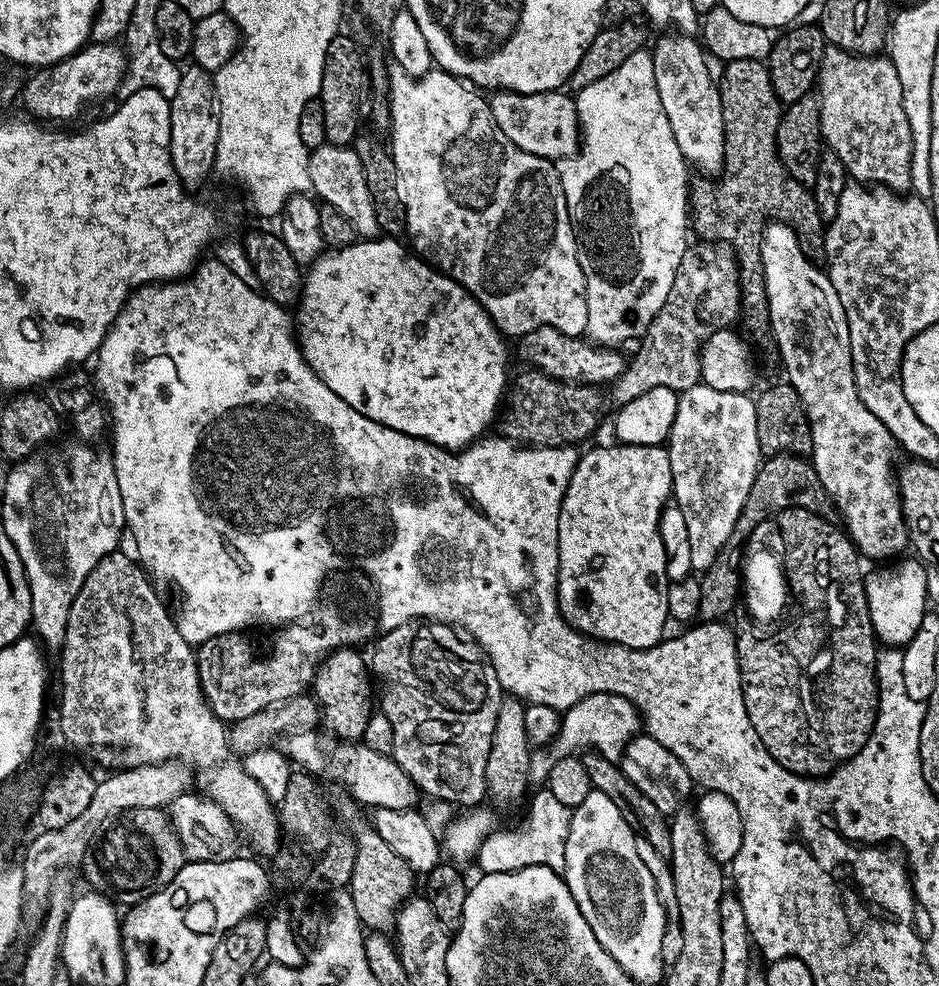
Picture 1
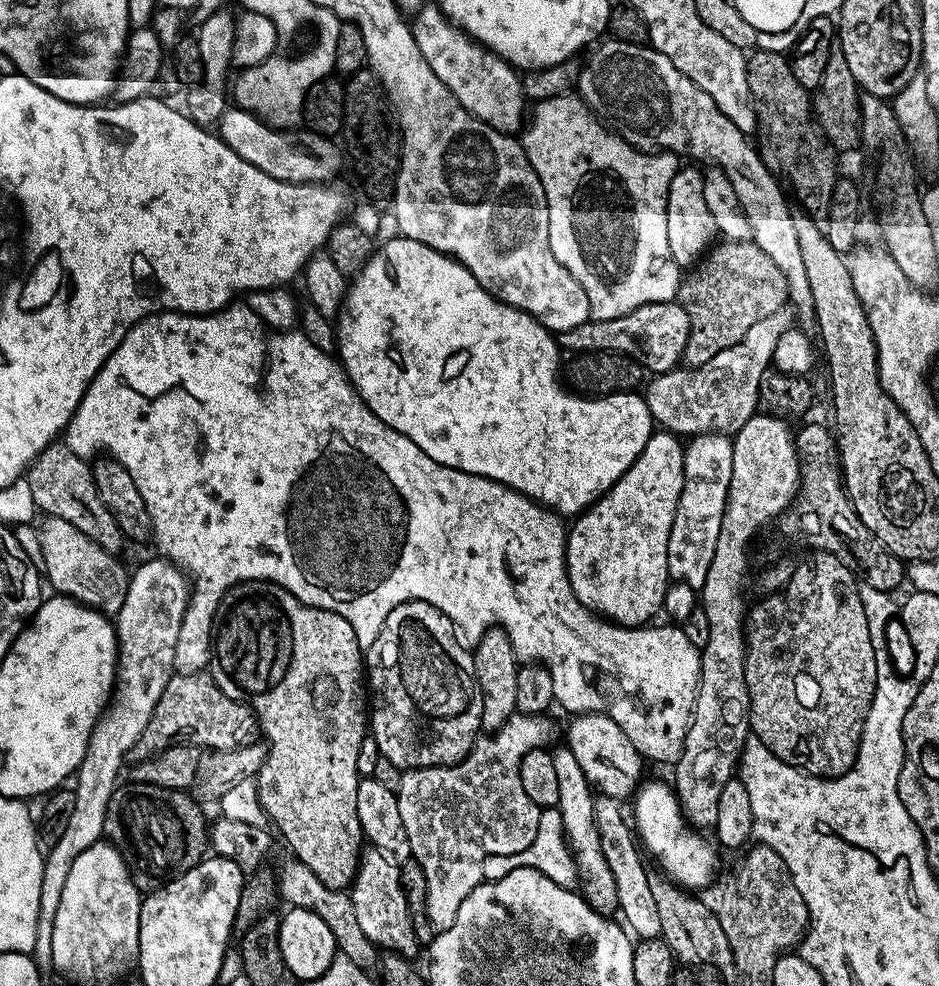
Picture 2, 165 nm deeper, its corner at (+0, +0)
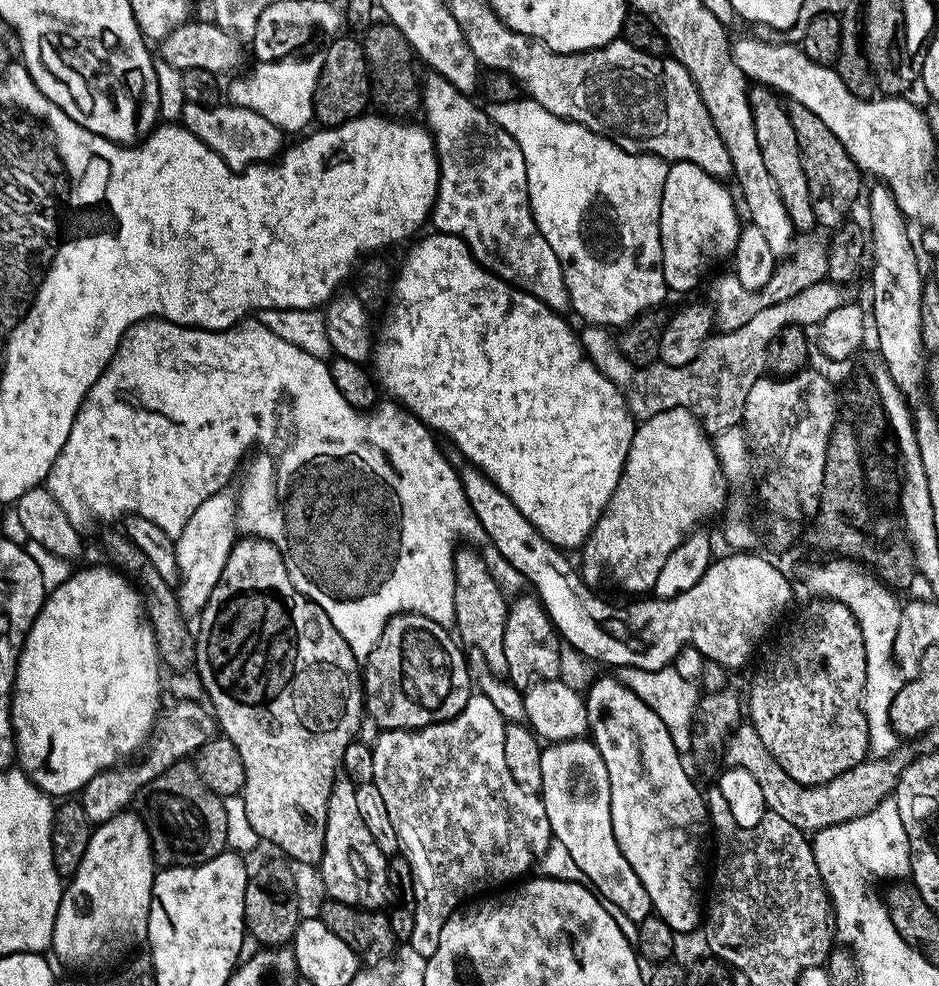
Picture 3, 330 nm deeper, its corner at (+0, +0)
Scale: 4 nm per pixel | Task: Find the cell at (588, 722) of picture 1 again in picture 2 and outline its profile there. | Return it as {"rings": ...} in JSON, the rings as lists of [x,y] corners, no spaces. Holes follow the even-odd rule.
{"rings":[[[518,712],[511,715],[502,727],[491,734],[484,734],[477,739],[475,746],[468,752],[465,760],[459,760],[457,764],[449,764],[438,768],[410,768],[403,773],[404,776],[400,780],[400,785],[395,785],[394,791],[396,801],[398,802],[398,810],[402,813],[402,824],[406,826],[406,834],[410,838],[410,846],[412,847],[411,859],[417,860],[422,866],[422,870],[426,874],[426,914],[430,918],[433,929],[437,933],[450,930],[450,926],[454,926],[454,918],[458,918],[458,906],[462,906],[462,902],[466,902],[466,898],[470,894],[470,890],[474,890],[484,880],[483,862],[490,855],[512,855],[518,854],[519,851],[526,850],[534,841],[534,836],[538,834],[538,822],[542,809],[534,802],[530,802],[530,797],[526,794],[526,790],[522,790],[522,778],[520,777],[520,767],[522,766],[522,758],[526,758],[526,754],[535,748],[549,747],[551,740],[556,736],[556,724],[545,713],[524,713]]]}

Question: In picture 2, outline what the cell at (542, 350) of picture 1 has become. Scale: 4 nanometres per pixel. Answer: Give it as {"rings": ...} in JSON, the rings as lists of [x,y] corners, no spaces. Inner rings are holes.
{"rings":[[[668,300],[663,304],[662,302],[654,302],[653,304],[647,304],[646,306],[638,306],[638,310],[630,310],[630,314],[622,314],[622,318],[606,318],[605,320],[593,320],[589,318],[586,322],[582,322],[582,326],[574,326],[570,330],[559,333],[558,343],[561,349],[567,350],[569,353],[579,354],[581,352],[593,352],[594,350],[610,350],[611,352],[617,352],[623,356],[630,356],[633,360],[637,360],[641,368],[647,370],[652,374],[659,374],[661,372],[671,372],[673,368],[677,367],[681,363],[684,356],[684,350],[686,348],[686,342],[690,336],[690,320],[686,314],[686,310],[676,300]]]}

